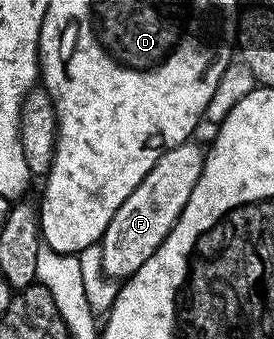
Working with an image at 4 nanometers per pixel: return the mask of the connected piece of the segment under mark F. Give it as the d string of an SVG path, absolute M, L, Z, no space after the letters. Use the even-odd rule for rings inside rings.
M184 144L165 152L141 180L138 188L117 208L109 228L103 233L103 272L112 280L126 280L157 252L181 216L193 188L203 171L204 151L195 144Z

